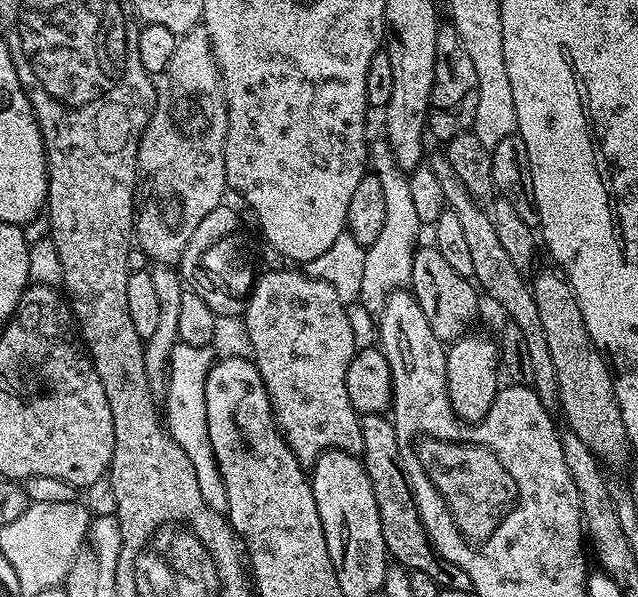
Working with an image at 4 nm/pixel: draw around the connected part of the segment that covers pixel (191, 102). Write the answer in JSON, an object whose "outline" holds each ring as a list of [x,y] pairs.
{"outline":[[[203,27],[191,28],[177,39],[170,63],[155,77],[154,83],[156,104],[140,135],[136,162],[143,175],[145,172],[154,183],[176,195],[180,203],[180,221],[171,224],[166,217],[160,216],[156,204],[141,212],[139,209],[134,216],[134,240],[149,261],[172,266],[179,261],[198,222],[222,203],[228,188],[224,161],[228,103],[224,97],[224,83],[220,81],[220,67],[216,65],[212,43]]]}

